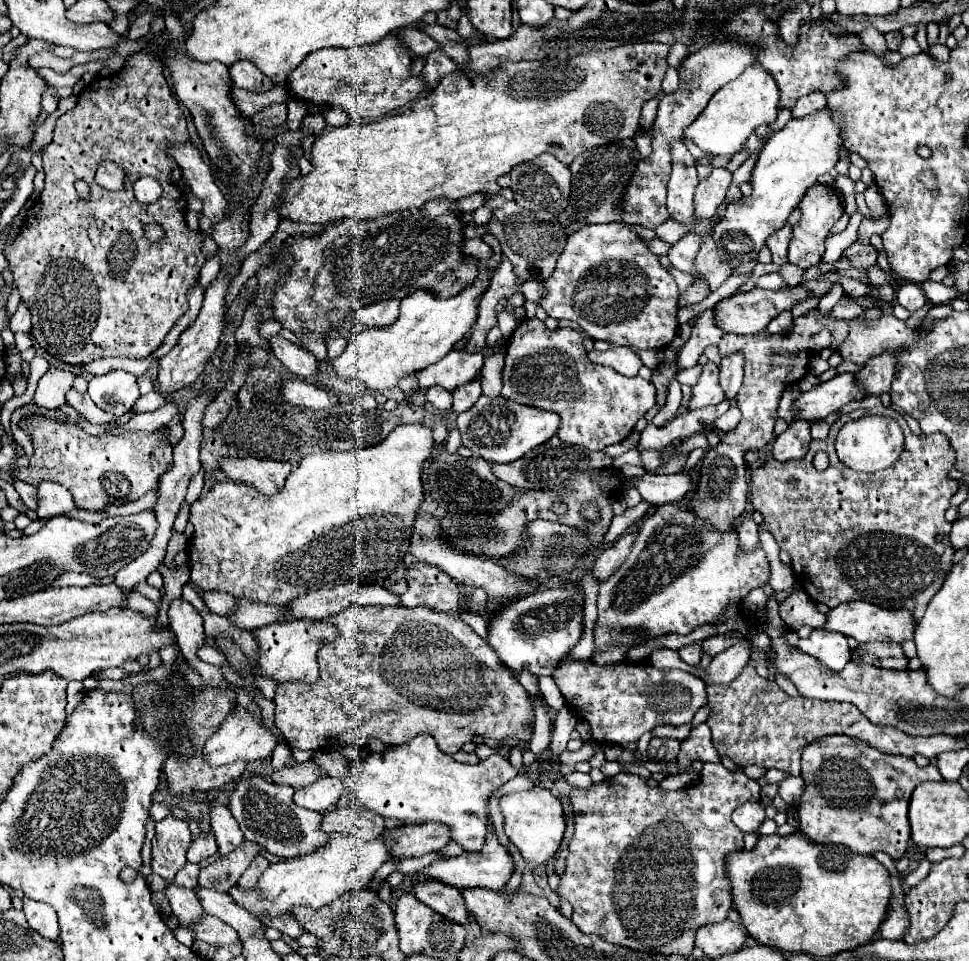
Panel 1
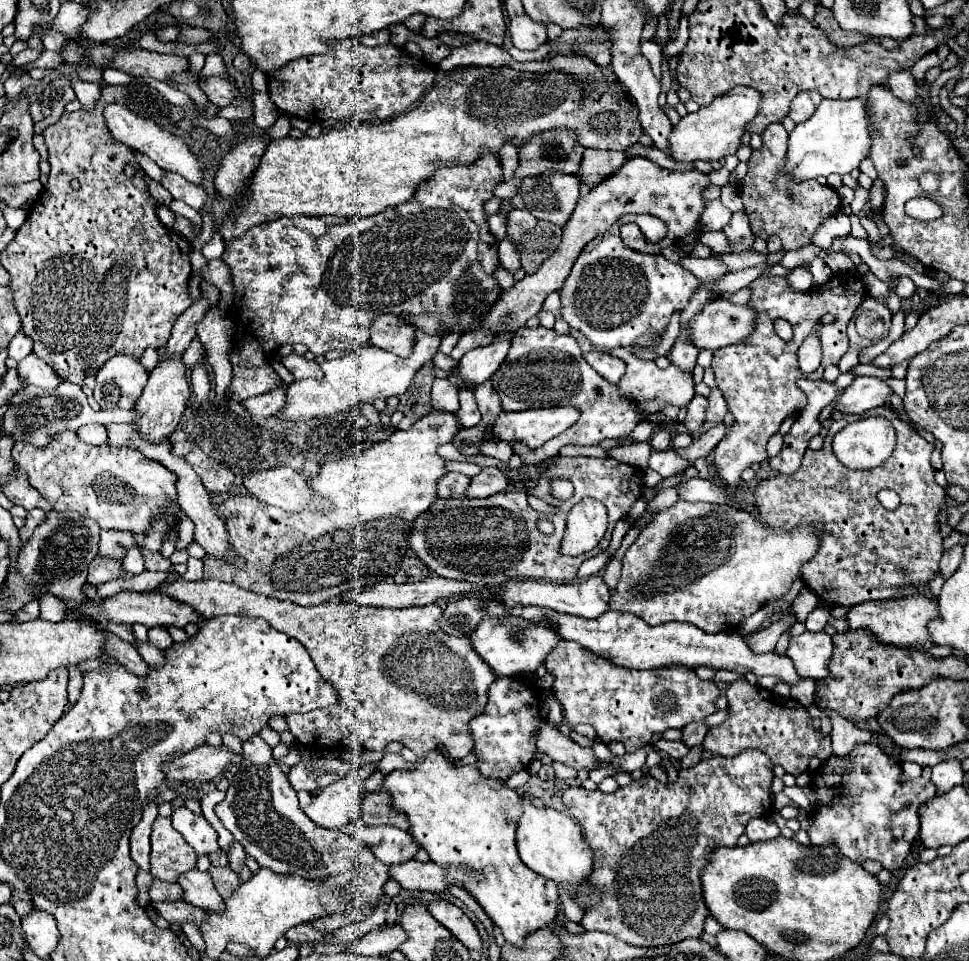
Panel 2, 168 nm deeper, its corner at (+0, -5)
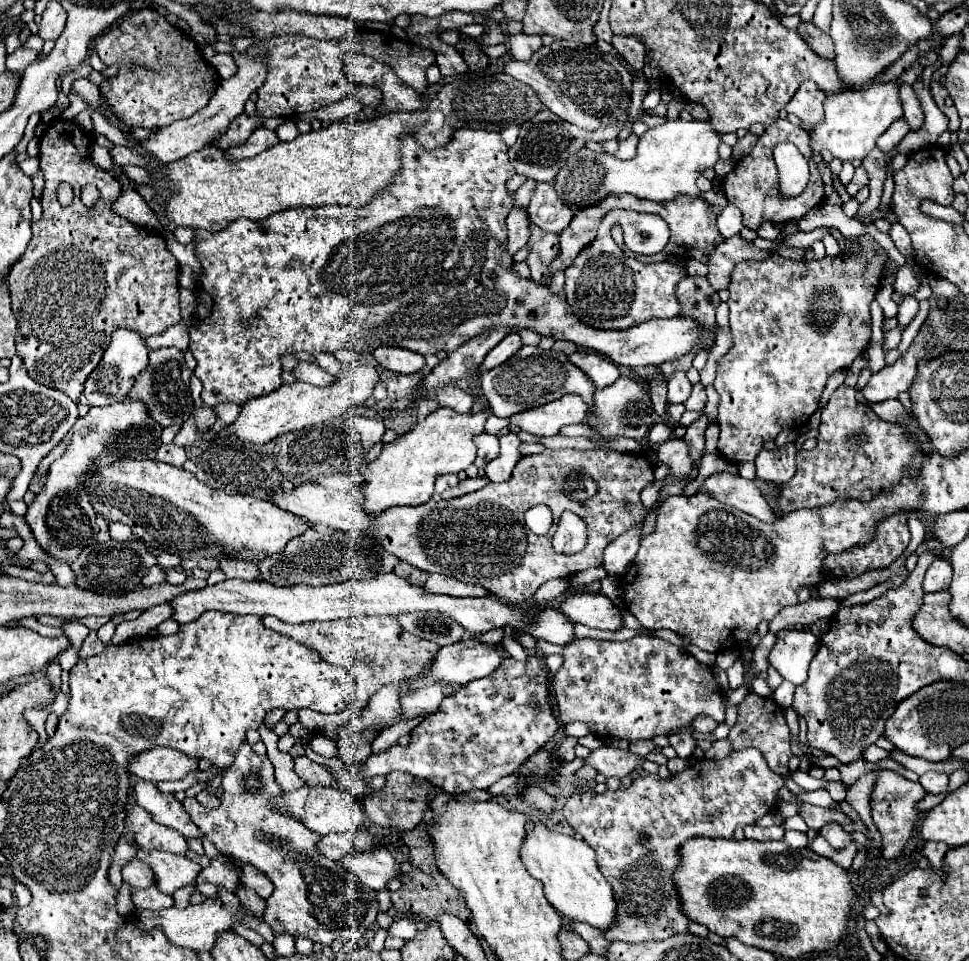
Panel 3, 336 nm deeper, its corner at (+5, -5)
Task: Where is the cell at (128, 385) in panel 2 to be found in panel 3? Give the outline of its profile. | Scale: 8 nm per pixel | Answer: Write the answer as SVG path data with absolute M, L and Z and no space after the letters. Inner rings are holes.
M119 329L111 333L111 341L99 361L99 365L95 367L95 371L91 371L91 375L85 381L85 391L83 395L87 397L91 407L105 407L111 403L119 403L127 397L127 393L131 391L135 377L147 367L147 345L145 339L133 331L133 329Z

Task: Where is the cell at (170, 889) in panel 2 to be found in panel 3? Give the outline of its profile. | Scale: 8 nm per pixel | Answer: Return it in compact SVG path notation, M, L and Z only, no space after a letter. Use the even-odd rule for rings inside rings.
M131 859L127 861L127 865L121 869L123 873L123 881L129 883L131 887L139 887L139 889L147 889L151 885L155 885L155 877L151 867L147 867L143 861L139 859Z

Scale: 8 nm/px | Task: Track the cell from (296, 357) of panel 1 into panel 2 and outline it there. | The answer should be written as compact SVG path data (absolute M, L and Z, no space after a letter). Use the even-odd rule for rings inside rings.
M290 353L282 359L284 367L294 375L296 381L302 381L302 379L322 379L322 369L316 361L308 361L306 357L302 355L296 355L296 353Z

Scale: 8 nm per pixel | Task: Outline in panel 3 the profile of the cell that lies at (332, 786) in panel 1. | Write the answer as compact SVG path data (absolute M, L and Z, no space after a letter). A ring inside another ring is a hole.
M303 785L297 791L279 795L271 803L271 807L275 807L279 813L287 813L293 819L299 819L307 829L311 829L319 835L353 831L353 829L359 829L365 823L363 805L353 795L349 795L345 791L339 791L335 787L307 787L307 785Z

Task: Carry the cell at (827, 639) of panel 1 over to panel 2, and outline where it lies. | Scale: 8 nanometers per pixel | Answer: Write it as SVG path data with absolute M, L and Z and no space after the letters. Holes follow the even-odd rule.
M804 631L802 635L790 639L786 655L796 663L796 671L800 671L800 675L810 679L824 679L824 675L830 671L828 665L832 651L834 643L828 633Z

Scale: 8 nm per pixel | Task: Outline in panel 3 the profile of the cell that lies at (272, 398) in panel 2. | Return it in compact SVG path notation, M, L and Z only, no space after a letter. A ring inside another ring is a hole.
M219 403L219 405L215 405L213 411L215 411L217 419L221 419L225 423L233 423L235 415L239 415L239 405L235 405L235 403Z

